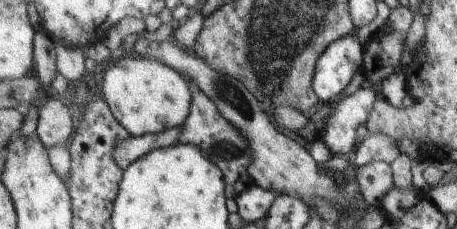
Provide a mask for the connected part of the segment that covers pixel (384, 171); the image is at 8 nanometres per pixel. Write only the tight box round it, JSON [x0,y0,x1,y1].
[356,160,395,207]

